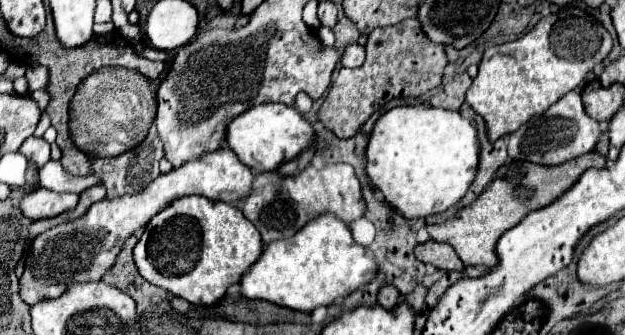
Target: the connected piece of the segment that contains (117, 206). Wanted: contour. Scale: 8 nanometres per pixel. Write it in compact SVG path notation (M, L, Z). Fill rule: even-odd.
M218 149L216 153L206 153L178 169L172 169L170 173L160 173L152 183L148 183L146 189L136 195L102 199L94 203L80 219L60 223L40 233L32 241L26 255L24 275L20 277L20 297L28 305L36 305L38 301L60 297L74 283L100 281L102 275L116 263L124 241L172 201L186 195L202 195L212 201L234 205L244 195L248 195L252 181L252 171L240 163L230 149Z

